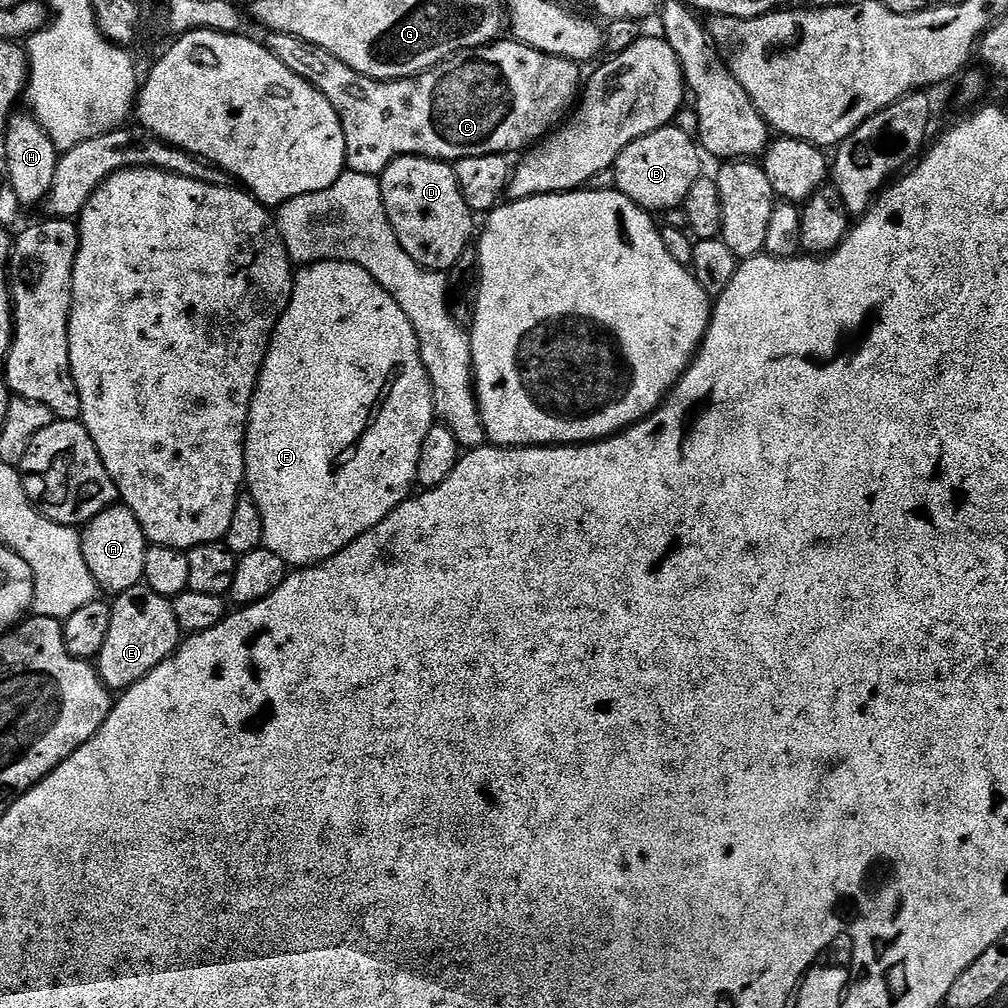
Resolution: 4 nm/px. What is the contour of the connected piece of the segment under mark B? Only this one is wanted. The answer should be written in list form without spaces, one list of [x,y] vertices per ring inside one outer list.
[[[669,126],[646,134],[618,154],[614,165],[616,174],[615,191],[630,198],[639,208],[649,213],[667,213],[669,209],[683,205],[690,186],[702,175],[700,168],[701,149],[693,137],[687,136],[681,128]]]

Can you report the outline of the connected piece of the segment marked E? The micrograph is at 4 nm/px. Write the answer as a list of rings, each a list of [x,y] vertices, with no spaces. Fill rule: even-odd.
[[[137,586],[119,593],[111,601],[110,630],[106,633],[106,642],[102,645],[94,667],[100,680],[113,693],[134,686],[150,670],[154,670],[166,658],[170,658],[182,643],[182,633],[169,597],[154,594],[147,586]]]

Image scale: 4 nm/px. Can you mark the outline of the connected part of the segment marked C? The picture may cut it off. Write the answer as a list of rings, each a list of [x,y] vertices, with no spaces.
[[[272,34],[267,39],[267,48],[288,69],[294,74],[298,74],[298,78],[313,84],[326,98],[326,102],[330,102],[330,106],[334,106],[334,110],[338,114],[338,122],[342,122],[342,134],[346,134],[346,158],[344,162],[347,171],[357,172],[358,174],[379,176],[381,172],[386,170],[386,166],[390,166],[390,162],[394,162],[400,156],[427,156],[429,160],[455,162],[462,158],[481,156],[482,154],[498,154],[502,156],[513,154],[512,152],[516,152],[515,154],[523,153],[531,148],[532,145],[540,143],[549,132],[553,131],[573,111],[574,105],[577,103],[578,97],[582,92],[582,76],[580,80],[581,65],[577,61],[558,58],[550,54],[542,54],[538,50],[534,50],[525,44],[520,44],[517,40],[511,38],[501,38],[496,43],[488,45],[487,48],[471,48],[465,52],[457,52],[455,56],[450,56],[440,64],[433,66],[429,72],[421,72],[418,76],[402,78],[401,80],[375,80],[369,76],[358,74],[350,66],[346,66],[346,62],[334,58],[326,50],[322,50],[310,42],[302,42],[302,38]]]

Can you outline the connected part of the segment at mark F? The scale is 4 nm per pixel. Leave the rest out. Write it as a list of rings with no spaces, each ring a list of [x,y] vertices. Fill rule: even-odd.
[[[320,260],[317,264],[305,264],[295,273],[292,281],[292,297],[276,323],[272,341],[266,358],[262,362],[260,377],[250,402],[248,429],[244,435],[244,478],[246,492],[254,498],[262,514],[262,534],[264,547],[269,548],[282,562],[299,570],[313,564],[320,564],[326,558],[341,552],[350,542],[366,534],[382,518],[386,518],[403,500],[409,499],[417,487],[418,453],[422,451],[422,441],[434,423],[432,407],[432,387],[428,372],[422,366],[418,338],[410,318],[402,314],[402,306],[390,298],[378,282],[362,266],[349,264],[343,260]]]

